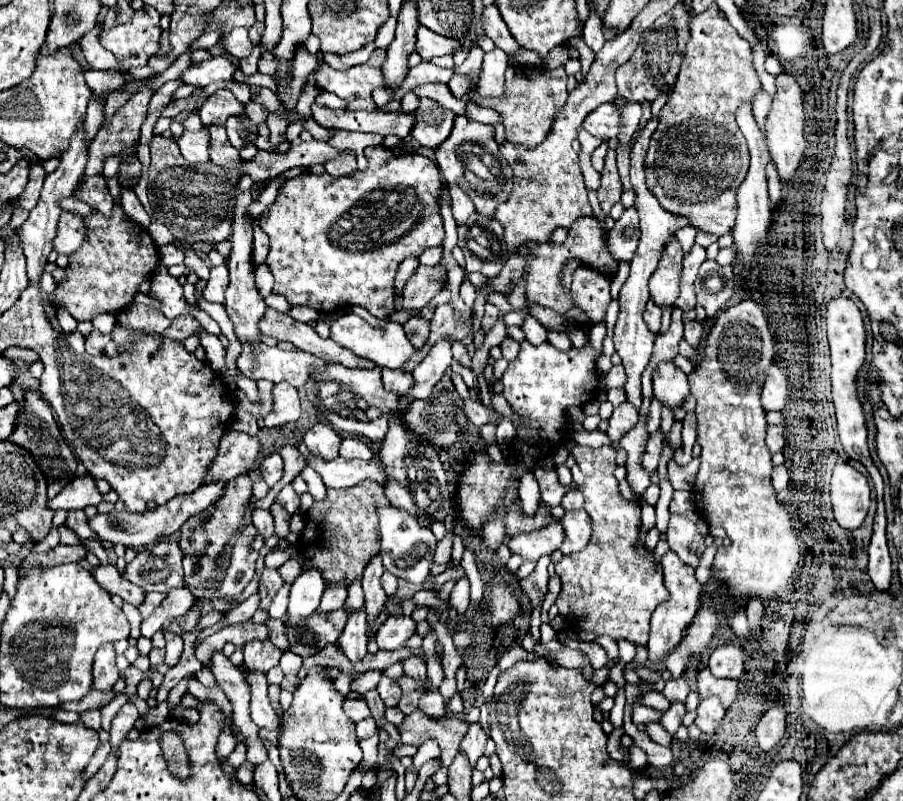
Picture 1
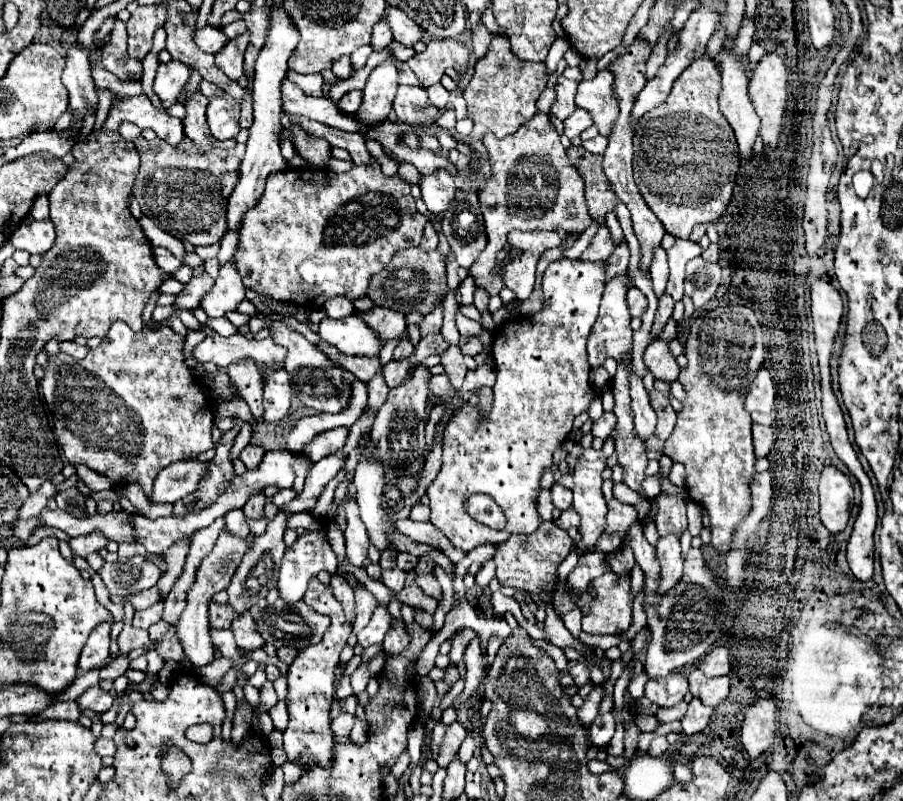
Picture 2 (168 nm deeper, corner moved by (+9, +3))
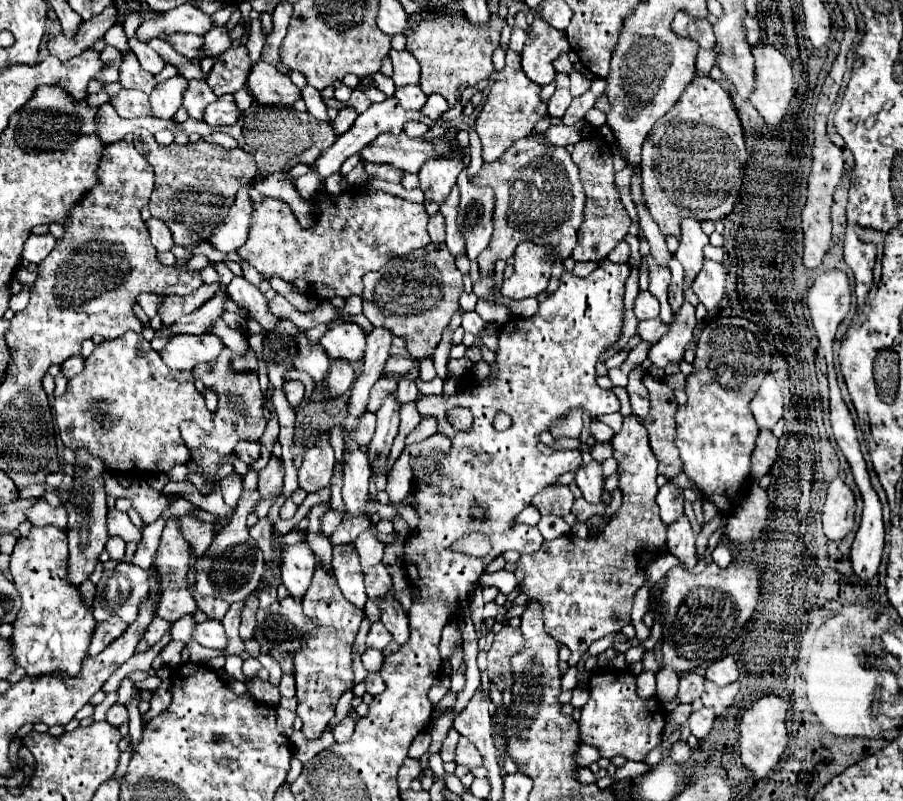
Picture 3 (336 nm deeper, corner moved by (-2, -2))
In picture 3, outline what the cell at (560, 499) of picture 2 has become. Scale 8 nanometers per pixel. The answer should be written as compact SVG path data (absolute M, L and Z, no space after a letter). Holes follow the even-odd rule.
M548 486L532 498L532 504L540 510L540 514L566 516L572 510L574 494L568 490L568 486Z

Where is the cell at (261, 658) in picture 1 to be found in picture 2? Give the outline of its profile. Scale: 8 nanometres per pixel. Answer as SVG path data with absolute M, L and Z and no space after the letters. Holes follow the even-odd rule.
M249 611L247 613L241 613L239 619L235 619L231 623L231 631L235 635L235 643L239 645L239 649L243 649L247 653L251 653L255 649L261 649L263 643L265 643L263 637L259 635L259 631L255 627L255 621L249 615Z

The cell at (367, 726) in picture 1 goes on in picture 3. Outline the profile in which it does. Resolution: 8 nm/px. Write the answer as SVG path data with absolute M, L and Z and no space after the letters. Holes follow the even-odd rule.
M346 716L346 718L334 728L334 738L336 738L336 742L348 742L348 740L352 738L354 728L356 728L356 720L350 718L350 716Z

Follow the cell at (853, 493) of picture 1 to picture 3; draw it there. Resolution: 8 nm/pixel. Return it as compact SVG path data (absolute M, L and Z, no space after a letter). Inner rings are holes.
M834 478L830 482L822 512L824 534L830 540L842 540L854 528L854 510L856 510L856 500L852 488L846 486L840 478Z

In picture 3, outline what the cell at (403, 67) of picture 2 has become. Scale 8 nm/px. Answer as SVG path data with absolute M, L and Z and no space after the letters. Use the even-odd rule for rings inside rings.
M392 50L390 58L392 58L392 64L394 64L392 80L398 88L406 86L406 84L418 84L420 82L420 66L418 66L418 60L410 52Z

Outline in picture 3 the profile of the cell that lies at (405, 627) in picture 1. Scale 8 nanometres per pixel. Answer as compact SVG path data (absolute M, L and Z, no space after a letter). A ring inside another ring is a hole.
M374 622L370 626L370 632L368 632L368 638L366 638L366 646L368 648L378 648L382 650L388 642L390 642L390 632L386 630L386 626L382 626L382 622Z

